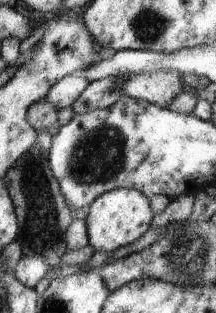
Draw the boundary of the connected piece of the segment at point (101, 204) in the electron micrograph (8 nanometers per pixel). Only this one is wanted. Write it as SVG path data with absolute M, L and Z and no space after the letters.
M115 188L105 192L90 205L87 224L88 245L96 252L114 252L139 240L151 224L153 210L143 192L131 188Z

